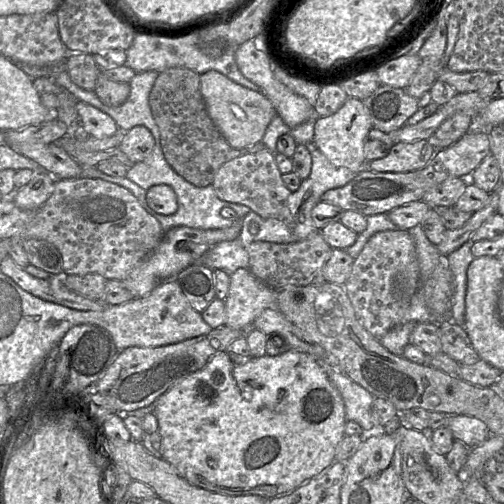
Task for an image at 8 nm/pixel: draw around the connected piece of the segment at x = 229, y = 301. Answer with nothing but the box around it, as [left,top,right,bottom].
[225,268,277,330]

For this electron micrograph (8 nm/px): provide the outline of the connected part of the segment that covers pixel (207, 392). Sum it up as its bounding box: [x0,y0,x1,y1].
[154,349,345,499]

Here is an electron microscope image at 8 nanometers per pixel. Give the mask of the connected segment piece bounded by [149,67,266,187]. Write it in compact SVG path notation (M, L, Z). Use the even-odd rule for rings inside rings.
M173 67L158 73L149 94L149 105L155 123L160 130L165 159L177 174L197 187L206 187L212 184L215 173L225 162L247 153L257 153L266 148L262 141L244 149L235 149L227 143L207 113L200 92L200 75L190 69Z

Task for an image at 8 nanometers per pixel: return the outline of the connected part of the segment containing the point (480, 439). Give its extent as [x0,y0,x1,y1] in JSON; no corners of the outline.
[447,415,492,448]

